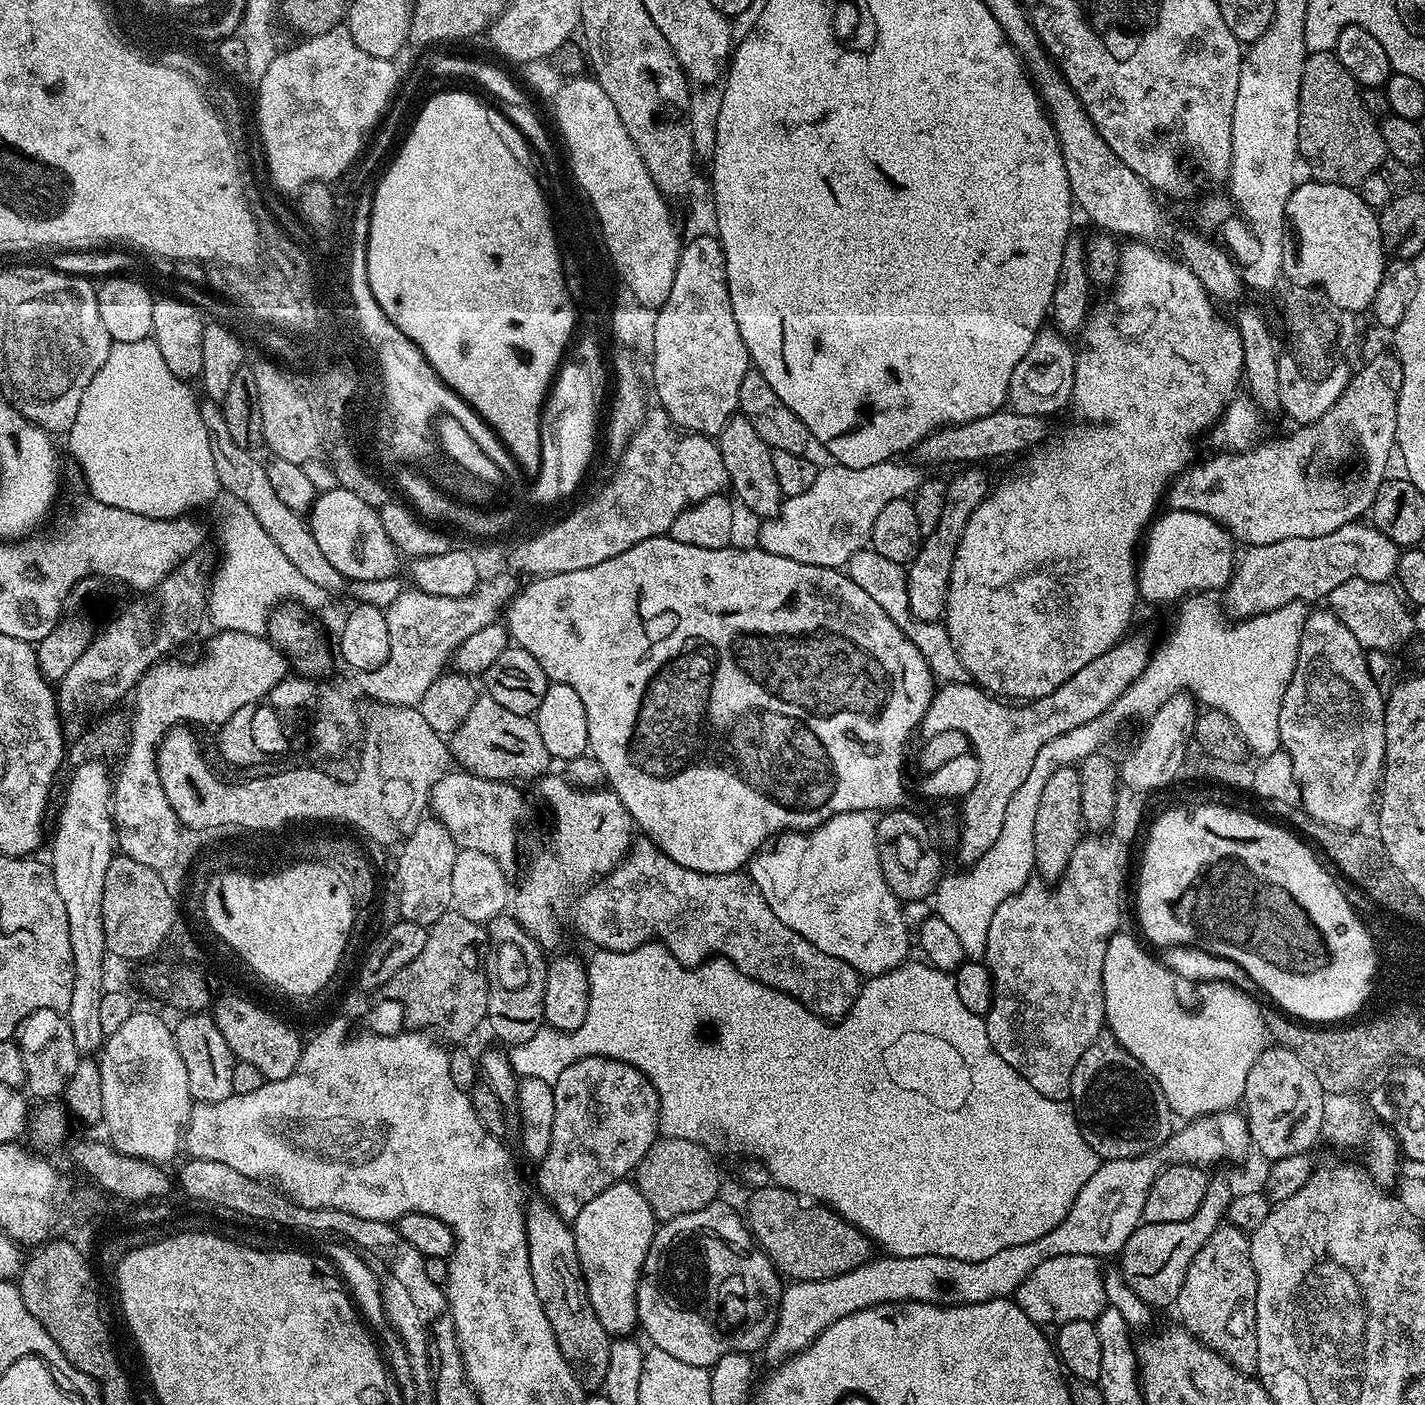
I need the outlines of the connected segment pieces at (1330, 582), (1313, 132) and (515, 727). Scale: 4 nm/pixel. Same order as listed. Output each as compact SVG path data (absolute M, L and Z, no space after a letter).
M1366 522L1347 524L1334 530L1333 534L1326 534L1319 538L1286 538L1280 542L1266 543L1264 546L1249 545L1243 551L1233 571L1231 582L1223 591L1222 608L1229 619L1248 619L1292 603L1310 604L1313 603L1312 600L1321 601L1336 586L1353 577L1374 583L1387 583L1395 577L1399 557L1399 545L1390 542L1375 528L1375 525Z
M1313 52L1304 63L1302 86L1300 87L1300 109L1298 110L1299 155L1308 163L1312 171L1311 179L1322 184L1341 184L1347 188L1356 188L1370 174L1381 171L1388 156L1382 142L1377 117L1371 116L1362 102L1362 88L1356 79L1338 62L1332 52Z
M487 694L477 695L470 714L466 714L462 726L452 733L450 751L453 761L463 771L497 782L535 781L545 775L549 771L548 764L553 763L552 755L542 742L542 734L538 734L535 719L498 706Z

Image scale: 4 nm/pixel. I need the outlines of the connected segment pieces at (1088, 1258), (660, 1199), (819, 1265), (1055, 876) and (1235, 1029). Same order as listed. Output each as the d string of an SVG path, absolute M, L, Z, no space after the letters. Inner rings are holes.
M1058 1255L1042 1262L1020 1283L1014 1299L1035 1324L1061 1324L1066 1321L1095 1321L1107 1307L1101 1261L1092 1255Z
M669 1136L657 1139L650 1150L646 1150L642 1162L636 1167L634 1183L646 1202L650 1202L650 1210L656 1215L657 1221L673 1220L717 1203L720 1168L708 1157L708 1152L705 1145Z
M772 1182L760 1186L748 1200L746 1223L756 1244L770 1258L776 1271L797 1280L825 1280L846 1274L859 1264L873 1259L873 1241L859 1228L840 1217L839 1212L823 1206L803 1208L801 1197ZM788 1275L788 1276L787 1276Z
M1069 766L1056 773L1050 774L1046 782L1046 787L1042 789L1042 794L1038 798L1038 811L1034 818L1034 862L1036 863L1035 871L1039 879L1055 882L1064 875L1066 866L1082 838L1086 825L1082 818L1082 778L1080 769L1076 766Z
M1117 934L1110 938L1110 942L1106 946L1106 954L1102 962L1102 986L1104 987L1104 1019L1107 1031L1111 1032L1112 1037L1130 1054L1134 1054L1134 1058L1138 1058L1138 1062L1142 1062L1144 1069L1156 1079L1158 1086L1162 1086L1162 1094L1166 1094L1166 1102L1170 1102L1173 1113L1177 1117L1184 1116L1183 1119L1189 1121L1196 1119L1197 1116L1209 1116L1215 1112L1227 1112L1235 1109L1244 1099L1246 1078L1249 1077L1250 1068L1259 1058L1260 1052L1266 1047L1266 1033L1261 1006L1259 1007L1255 1004L1256 1000L1251 995L1244 993L1232 984L1209 983L1207 986L1199 989L1201 990L1200 1005L1197 1006L1196 1012L1187 1012L1180 1005L1179 998L1176 997L1176 985L1178 984L1170 969L1164 967L1156 956L1155 958L1152 957L1147 952L1149 949L1139 939L1137 940L1132 936Z

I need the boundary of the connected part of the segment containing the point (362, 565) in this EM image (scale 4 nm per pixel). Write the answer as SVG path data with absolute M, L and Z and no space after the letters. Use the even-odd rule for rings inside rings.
M337 486L319 493L306 519L314 534L314 542L322 546L322 554L326 554L330 566L334 566L345 581L388 580L399 570L402 554L394 542L390 542L390 534L386 534L386 526L382 526L379 511L349 490Z

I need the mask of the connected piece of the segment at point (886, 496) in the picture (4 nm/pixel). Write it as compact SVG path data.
M889 462L861 468L847 468L838 463L833 463L832 468L821 467L817 471L810 490L806 490L806 494L794 494L787 497L780 505L780 513L777 516L767 517L761 523L764 525L760 528L758 546L770 554L778 554L794 562L823 568L843 569L850 557L858 554L863 548L869 547L874 521L878 519L878 514L882 514L886 502L911 497L920 485L922 473L912 464L900 463L904 462Z

